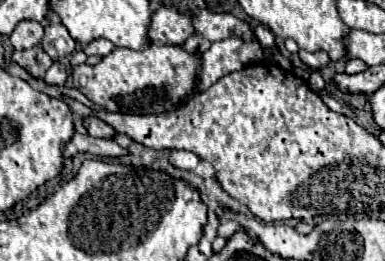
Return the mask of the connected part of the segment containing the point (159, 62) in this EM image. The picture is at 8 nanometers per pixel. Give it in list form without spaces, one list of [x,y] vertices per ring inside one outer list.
[[[150,43],[144,51],[126,47],[114,49],[96,65],[72,67],[74,87],[106,111],[124,111],[134,115],[172,111],[188,93],[194,91],[200,69],[198,55],[188,55],[182,47]]]

